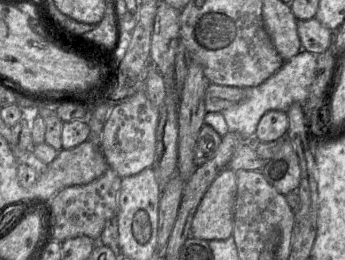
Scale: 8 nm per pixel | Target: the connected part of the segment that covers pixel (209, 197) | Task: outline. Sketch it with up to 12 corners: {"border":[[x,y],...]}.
{"border":[[237,174],[206,190],[191,236],[225,240],[234,229]]}

